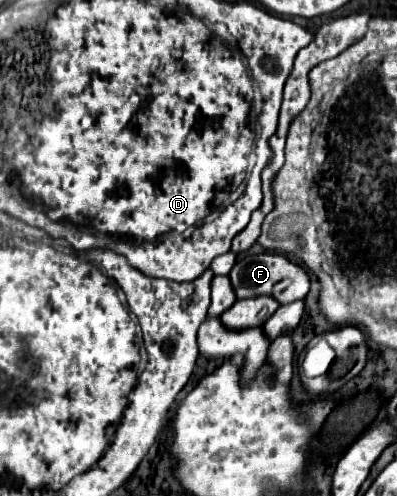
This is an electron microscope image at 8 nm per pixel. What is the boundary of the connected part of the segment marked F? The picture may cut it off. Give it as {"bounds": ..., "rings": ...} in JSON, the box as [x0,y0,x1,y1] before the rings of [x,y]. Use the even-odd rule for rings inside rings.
{"bounds":[229,251,311,305],"rings":[[[245,251],[245,253],[237,255],[237,263],[233,265],[229,277],[231,277],[233,289],[237,293],[237,299],[247,299],[253,295],[271,295],[281,305],[303,299],[311,287],[307,271],[301,265],[289,261],[285,255],[279,255],[279,253],[249,253],[249,251]]]}

